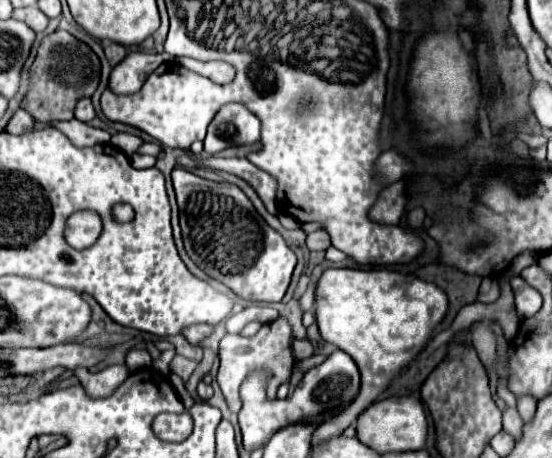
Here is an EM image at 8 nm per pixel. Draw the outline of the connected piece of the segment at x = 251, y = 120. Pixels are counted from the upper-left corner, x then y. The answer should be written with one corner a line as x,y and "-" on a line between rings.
243,104
221,106
207,128
205,152
213,156
235,144
253,144
259,140
259,128
259,118

